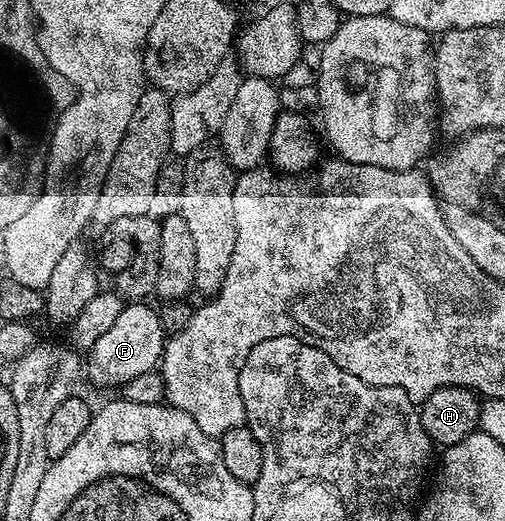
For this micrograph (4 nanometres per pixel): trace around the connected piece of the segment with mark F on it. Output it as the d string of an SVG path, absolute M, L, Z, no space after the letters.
M144 302L125 303L118 314L118 322L94 342L94 346L86 352L86 376L100 388L123 389L138 374L153 371L161 363L166 333L160 321L159 311L154 307L147 308Z

